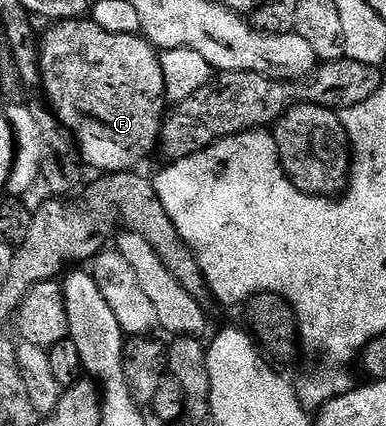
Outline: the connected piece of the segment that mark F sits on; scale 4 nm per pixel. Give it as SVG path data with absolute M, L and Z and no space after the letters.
M76 17L56 22L47 32L42 32L39 45L41 57L41 73L43 74L42 90L47 91L46 102L55 113L56 119L62 126L70 131L71 136L79 144L79 154L82 155L84 164L88 168L96 167L99 173L114 173L116 171L129 171L138 168L138 163L150 153L151 150L160 146L159 135L163 132L163 117L165 108L168 106L167 90L165 89L165 73L161 73L160 52L147 42L142 34L118 35L117 33L105 33L101 25L97 25L89 17Z

